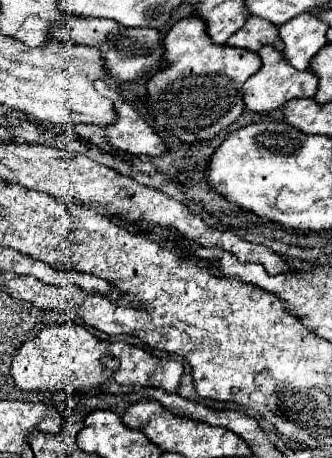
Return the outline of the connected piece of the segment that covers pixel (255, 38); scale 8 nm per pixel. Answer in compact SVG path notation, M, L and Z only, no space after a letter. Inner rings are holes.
M250 16L244 22L244 26L228 38L226 44L234 46L234 48L244 48L250 52L258 52L260 46L270 44L278 52L282 52L282 40L278 38L278 26L274 26L272 22L266 22L262 18L256 18L256 16Z

